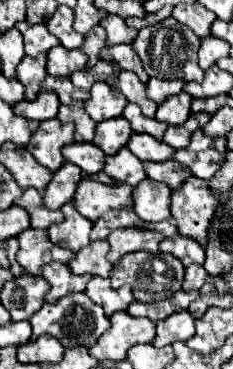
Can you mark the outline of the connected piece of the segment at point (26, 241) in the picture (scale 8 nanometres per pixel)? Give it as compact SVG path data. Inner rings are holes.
M27 228L23 230L19 236L19 252L17 252L17 260L23 266L23 270L33 270L29 274L39 276L41 268L49 262L63 262L69 264L75 254L67 248L55 246L49 238L47 238L47 230L35 230L35 228Z

